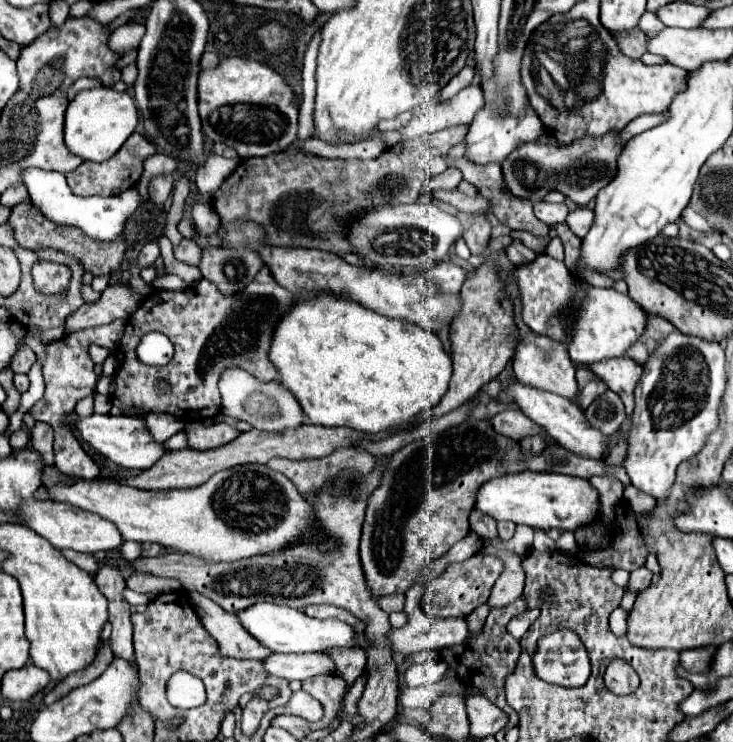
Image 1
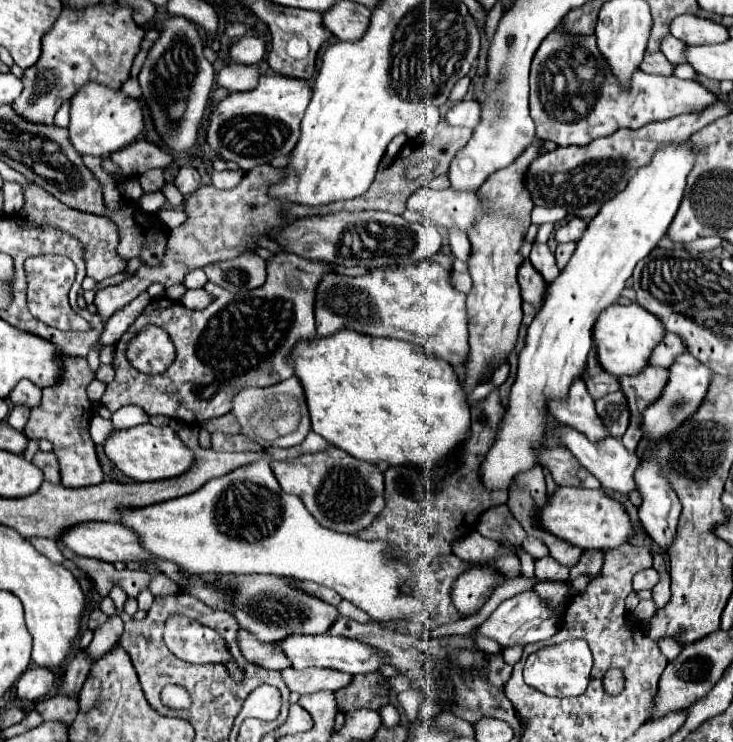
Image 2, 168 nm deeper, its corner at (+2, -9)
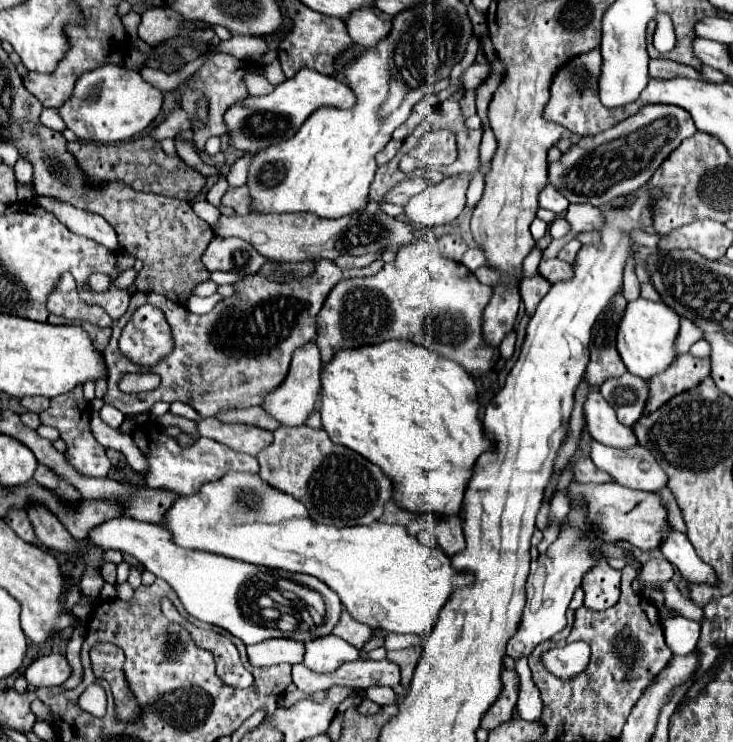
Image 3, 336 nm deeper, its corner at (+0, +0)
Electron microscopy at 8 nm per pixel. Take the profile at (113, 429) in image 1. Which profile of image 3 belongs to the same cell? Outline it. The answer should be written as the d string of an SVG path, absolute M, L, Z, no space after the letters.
M157 422L137 424L133 428L131 436L147 460L149 468L145 472L145 484L149 488L165 488L165 490L171 490L177 494L193 494L199 490L199 486L203 482L217 480L229 470L237 470L237 472L243 472L243 470L257 472L259 470L255 456L239 454L211 438L199 438L191 446L181 446L175 438L167 436Z

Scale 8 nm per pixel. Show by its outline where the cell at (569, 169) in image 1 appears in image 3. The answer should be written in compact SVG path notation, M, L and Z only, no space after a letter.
M663 104L645 106L613 128L595 136L585 136L563 152L557 162L549 164L549 184L569 202L587 202L595 208L605 208L613 200L645 186L661 162L693 134L695 124L689 112Z

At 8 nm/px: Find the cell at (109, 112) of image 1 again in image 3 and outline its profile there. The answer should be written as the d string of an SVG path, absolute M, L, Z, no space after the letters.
M107 64L81 74L71 98L59 108L59 112L67 128L73 130L81 140L111 144L129 140L143 132L157 118L161 102L161 90L147 84L139 72Z

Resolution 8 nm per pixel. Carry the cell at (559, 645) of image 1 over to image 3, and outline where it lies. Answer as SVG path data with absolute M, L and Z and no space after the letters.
M571 642L563 648L547 650L541 656L541 664L547 672L557 676L559 680L573 680L577 674L585 670L591 658L591 648L587 642Z

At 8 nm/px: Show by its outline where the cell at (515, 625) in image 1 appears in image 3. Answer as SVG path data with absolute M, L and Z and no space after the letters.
M527 658L515 660L515 672L521 678L521 690L519 690L519 702L517 702L517 714L525 722L535 722L541 716L541 698L539 692L531 680L531 670L527 666Z

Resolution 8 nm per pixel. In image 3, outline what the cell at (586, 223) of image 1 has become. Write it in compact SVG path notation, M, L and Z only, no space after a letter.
M555 218L555 220L551 222L551 226L549 226L549 234L551 234L553 238L563 238L569 230L571 230L571 224L569 224L565 218Z

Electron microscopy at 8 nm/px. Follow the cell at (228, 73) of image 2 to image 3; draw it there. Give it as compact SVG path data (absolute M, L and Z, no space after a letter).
M247 72L245 74L245 86L247 86L249 94L253 94L253 96L261 96L261 94L273 92L273 84L269 84L261 74L255 74L255 72Z

